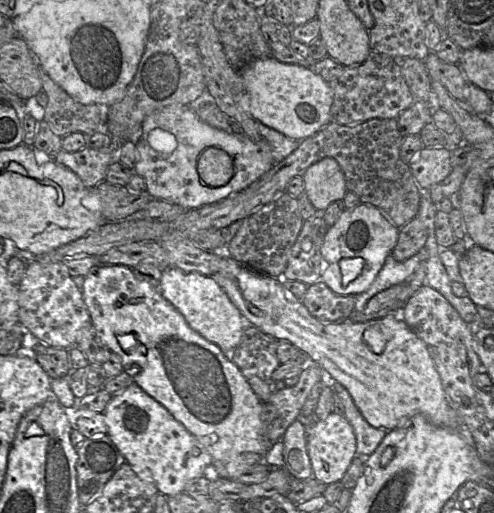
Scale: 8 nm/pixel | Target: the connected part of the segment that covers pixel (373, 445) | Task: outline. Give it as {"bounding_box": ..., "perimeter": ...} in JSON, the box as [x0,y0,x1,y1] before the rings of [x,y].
{"bounding_box":[327,382,388,457],"perimeter":[[[339,382],[328,383],[327,387],[331,387],[343,403],[343,416],[352,426],[356,436],[357,456],[368,457],[378,447],[388,429],[371,426],[362,416],[347,389]]]}

